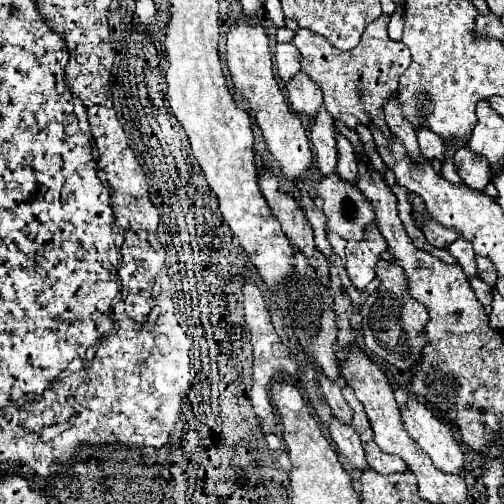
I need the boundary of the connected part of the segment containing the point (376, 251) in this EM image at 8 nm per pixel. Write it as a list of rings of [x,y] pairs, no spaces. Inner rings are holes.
[[[369,224],[365,230],[365,238],[359,242],[347,242],[345,246],[345,268],[351,276],[351,282],[365,290],[365,286],[375,278],[375,262],[379,254],[385,250],[385,238],[377,232],[377,224]]]

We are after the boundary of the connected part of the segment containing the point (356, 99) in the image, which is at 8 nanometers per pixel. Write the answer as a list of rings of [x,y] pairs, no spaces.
[[[379,16],[365,28],[361,42],[347,52],[333,48],[323,36],[303,28],[299,28],[293,38],[293,44],[303,56],[301,70],[323,90],[325,108],[333,120],[343,122],[351,130],[355,130],[357,124],[363,124],[369,130],[377,128],[385,138],[391,136],[391,130],[383,120],[383,108],[387,100],[397,92],[399,78],[411,64],[409,48],[403,42],[395,42],[387,36],[387,22],[389,16]]]

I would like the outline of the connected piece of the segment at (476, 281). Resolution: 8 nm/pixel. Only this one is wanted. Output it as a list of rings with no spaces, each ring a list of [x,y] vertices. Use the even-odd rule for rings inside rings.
[[[479,276],[469,278],[469,282],[471,282],[471,288],[473,288],[477,300],[479,300],[483,306],[489,306],[491,300],[493,300],[493,298],[491,298],[491,286],[487,286],[485,282],[481,282]]]

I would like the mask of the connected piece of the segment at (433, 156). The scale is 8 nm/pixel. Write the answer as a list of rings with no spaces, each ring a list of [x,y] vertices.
[[[419,130],[417,132],[417,140],[421,146],[421,154],[427,160],[445,160],[445,144],[441,144],[441,138],[429,130]]]

